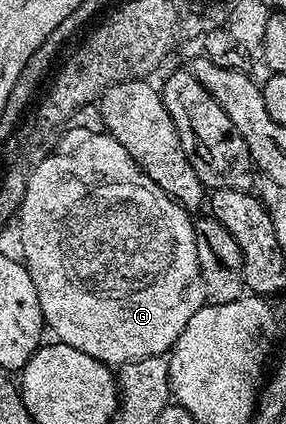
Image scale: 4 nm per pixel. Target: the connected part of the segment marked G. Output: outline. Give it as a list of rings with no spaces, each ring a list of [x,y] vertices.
[[[79,129],[66,131],[58,140],[53,153],[33,168],[19,209],[19,256],[31,274],[31,282],[35,282],[35,294],[39,294],[39,306],[48,331],[53,331],[60,343],[75,346],[75,350],[83,350],[83,354],[91,354],[110,366],[120,366],[148,356],[166,355],[179,334],[183,334],[187,322],[191,322],[191,314],[198,312],[207,300],[205,289],[201,286],[201,267],[197,261],[193,233],[194,221],[189,220],[189,216],[186,209],[176,204],[159,185],[151,182],[149,175],[133,161],[131,154],[127,154],[127,150],[123,150],[123,146],[119,146],[117,139],[108,132],[92,133]]]

